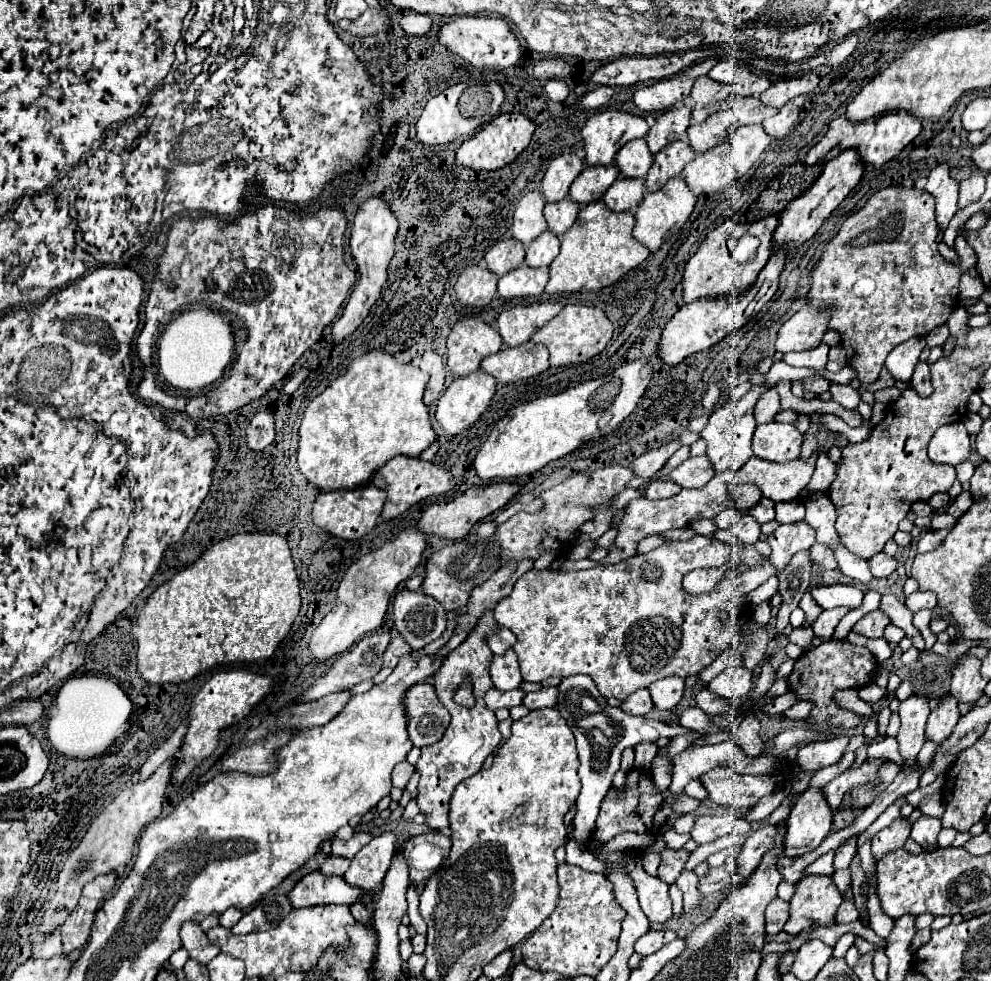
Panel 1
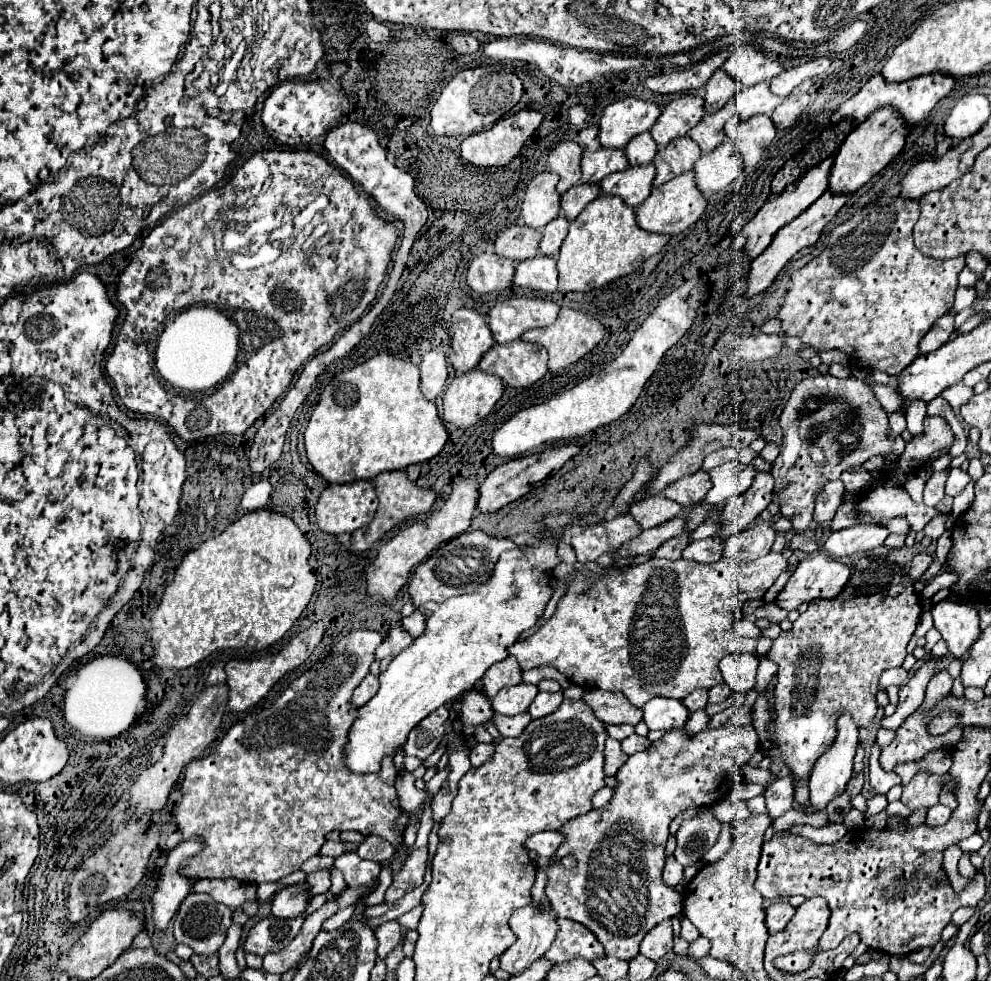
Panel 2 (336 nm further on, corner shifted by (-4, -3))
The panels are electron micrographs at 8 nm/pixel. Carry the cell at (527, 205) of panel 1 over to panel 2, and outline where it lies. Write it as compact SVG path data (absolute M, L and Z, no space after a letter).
M541 173L529 183L521 209L521 221L527 227L543 229L559 215L559 195L555 191L557 181L559 177L555 173Z

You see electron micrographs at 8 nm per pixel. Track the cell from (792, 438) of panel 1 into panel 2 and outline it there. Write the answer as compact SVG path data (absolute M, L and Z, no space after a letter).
M757 471L751 491L747 491L747 495L737 495L735 499L727 501L721 519L721 533L715 537L729 539L731 535L745 531L759 517L759 513L773 501L773 489L775 479L771 471Z

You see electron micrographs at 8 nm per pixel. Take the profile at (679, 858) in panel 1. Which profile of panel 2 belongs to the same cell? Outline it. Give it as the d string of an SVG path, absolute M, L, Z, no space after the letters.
M705 809L699 817L683 821L677 831L675 859L689 867L703 859L703 855L715 845L721 831L721 823L713 817L711 809Z

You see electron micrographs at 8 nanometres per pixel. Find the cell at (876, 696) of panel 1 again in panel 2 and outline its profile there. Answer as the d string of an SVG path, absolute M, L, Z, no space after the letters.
M895 667L895 669L887 669L881 673L879 677L879 689L887 689L889 685L897 685L901 687L907 681L907 671L903 667Z

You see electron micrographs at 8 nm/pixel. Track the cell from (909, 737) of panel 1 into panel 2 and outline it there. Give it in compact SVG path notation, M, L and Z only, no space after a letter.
M939 671L927 685L927 691L925 691L925 699L923 699L923 713L929 713L941 699L945 699L951 691L951 685L953 685L953 679L949 677L947 671Z

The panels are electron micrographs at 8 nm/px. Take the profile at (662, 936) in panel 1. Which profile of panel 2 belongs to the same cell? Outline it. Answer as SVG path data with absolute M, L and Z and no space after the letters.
M669 921L659 923L657 927L653 927L645 939L641 941L641 953L653 961L659 961L661 957L665 957L673 947L671 947L671 939L673 939L673 929Z

